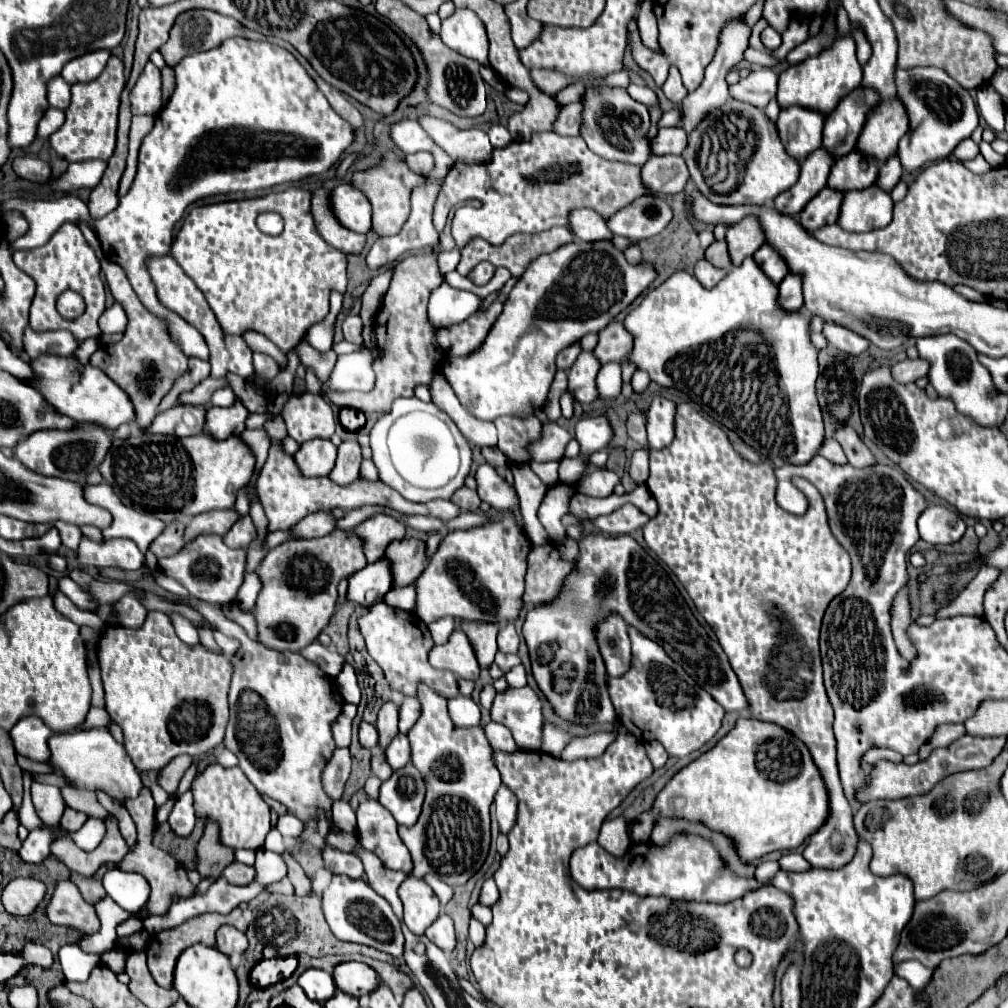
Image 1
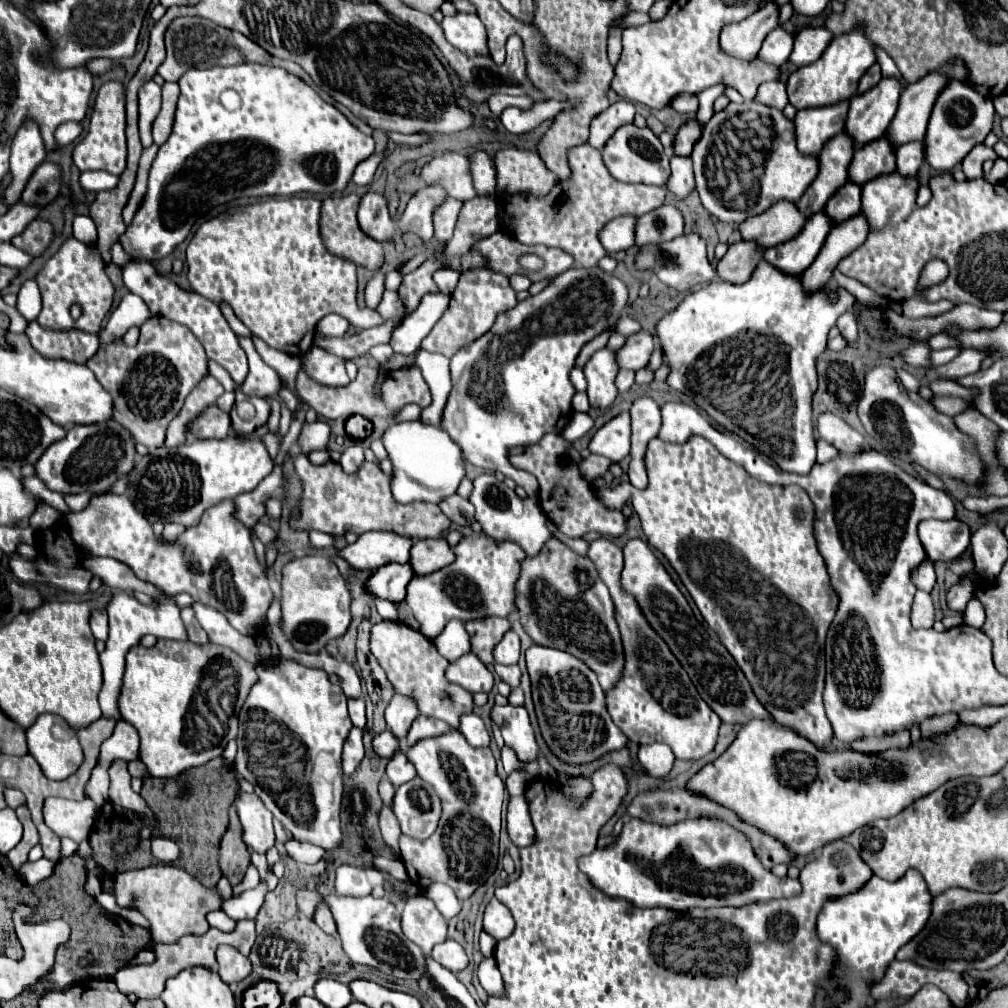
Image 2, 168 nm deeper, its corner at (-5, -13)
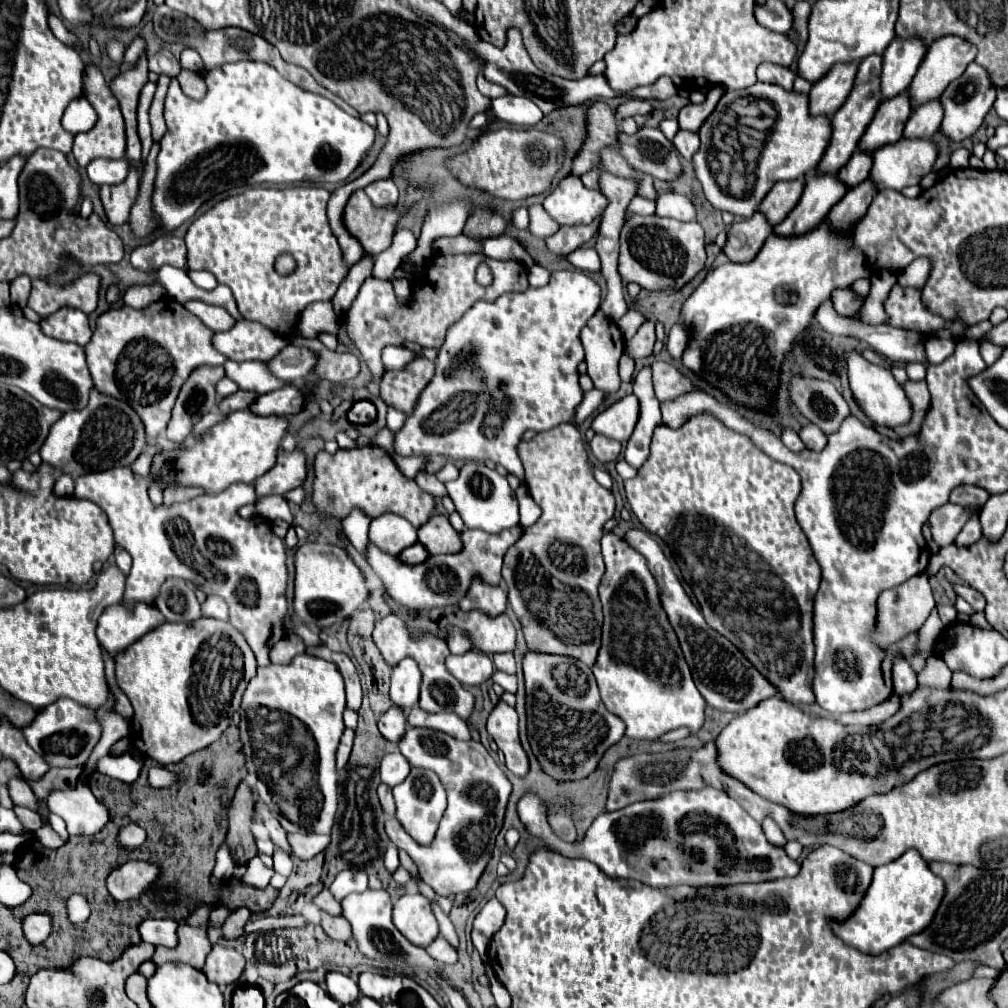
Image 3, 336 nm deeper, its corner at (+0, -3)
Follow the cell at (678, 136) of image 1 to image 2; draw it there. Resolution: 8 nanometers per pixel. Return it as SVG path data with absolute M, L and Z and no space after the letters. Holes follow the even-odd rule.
M686 120L682 124L682 128L678 130L676 134L676 140L674 140L674 152L680 154L680 156L690 156L694 144L700 140L702 136L702 126L698 120Z

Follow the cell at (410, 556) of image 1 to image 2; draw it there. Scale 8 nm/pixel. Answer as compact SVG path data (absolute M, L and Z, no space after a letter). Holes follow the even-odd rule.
M444 536L438 538L426 538L426 540L418 540L412 546L412 558L410 558L410 566L414 568L414 572L418 576L422 574L432 574L448 564L454 562L454 552L450 548L450 544L446 542Z

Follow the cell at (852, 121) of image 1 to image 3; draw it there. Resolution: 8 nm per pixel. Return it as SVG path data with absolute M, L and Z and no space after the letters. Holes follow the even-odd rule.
M897 42L889 44L883 58L881 72L881 100L889 100L905 92L927 52L927 46L917 46L917 42Z

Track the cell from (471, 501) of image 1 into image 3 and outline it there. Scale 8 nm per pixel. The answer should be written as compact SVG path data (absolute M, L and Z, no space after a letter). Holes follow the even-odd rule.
M417 474L415 480L417 480L417 484L421 486L421 490L429 492L431 496L435 496L435 498L443 498L443 496L447 496L445 484L441 484L435 476L429 476L429 474Z

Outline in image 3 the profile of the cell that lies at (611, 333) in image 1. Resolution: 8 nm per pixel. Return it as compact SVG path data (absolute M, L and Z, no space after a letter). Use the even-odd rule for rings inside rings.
M647 320L647 322L641 324L641 328L637 330L637 334L631 340L625 342L625 352L633 360L647 358L647 356L651 356L653 344L655 344L655 326L653 326L651 320Z

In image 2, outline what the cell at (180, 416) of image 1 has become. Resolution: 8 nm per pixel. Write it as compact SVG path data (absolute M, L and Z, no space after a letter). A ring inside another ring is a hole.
M210 406L190 424L190 430L198 438L226 438L226 434L230 432L230 424L230 414L222 412L216 406Z

